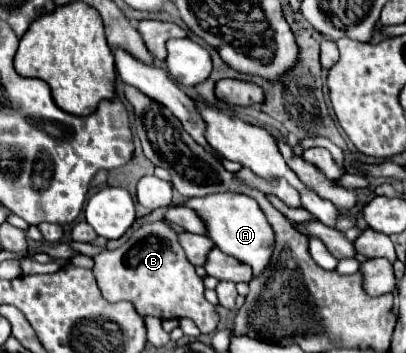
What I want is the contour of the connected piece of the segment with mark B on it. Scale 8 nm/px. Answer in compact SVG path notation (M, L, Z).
M163 222L145 224L117 250L93 256L93 274L105 300L127 300L143 318L191 318L203 334L215 330L219 316L203 296L203 282L177 242L177 234Z

